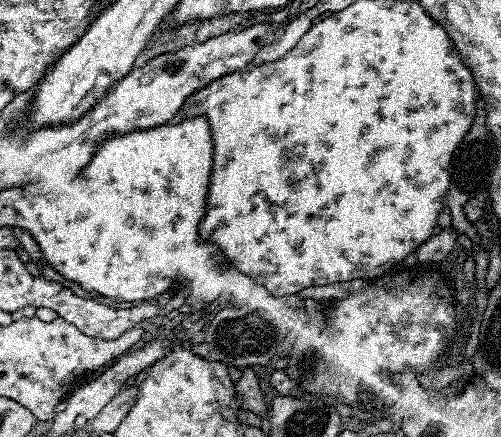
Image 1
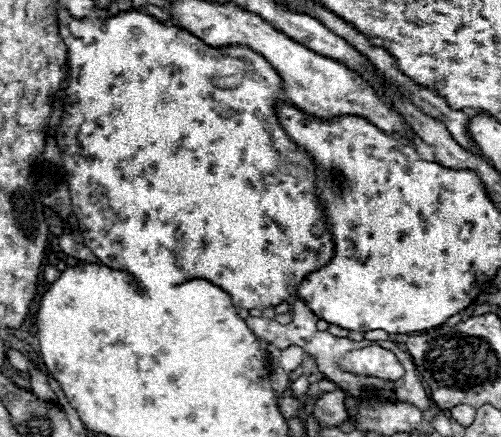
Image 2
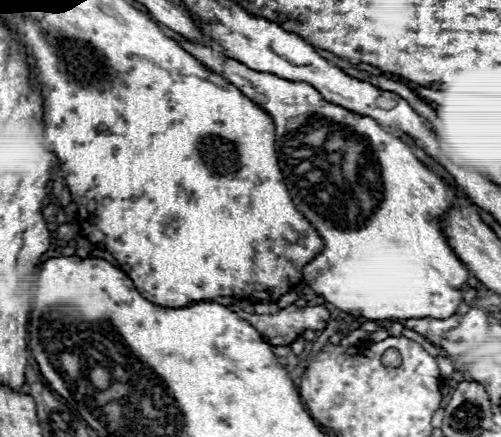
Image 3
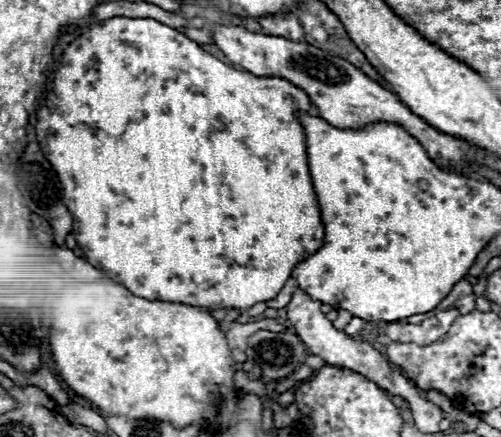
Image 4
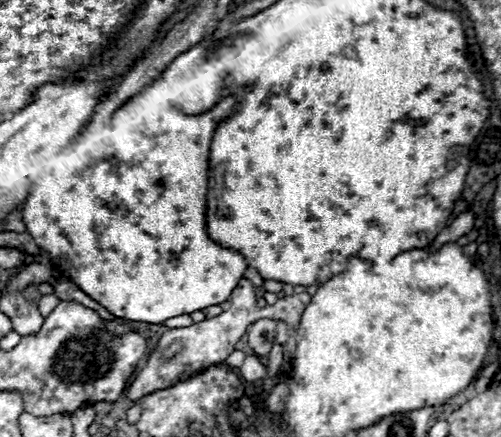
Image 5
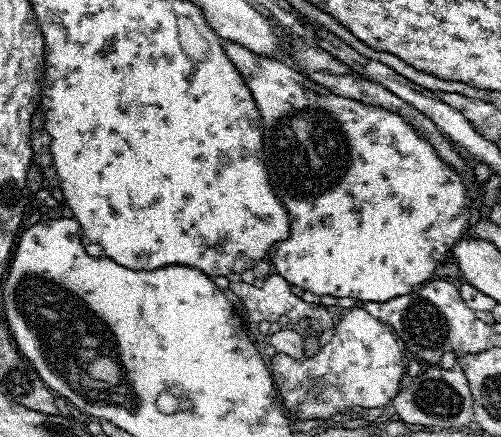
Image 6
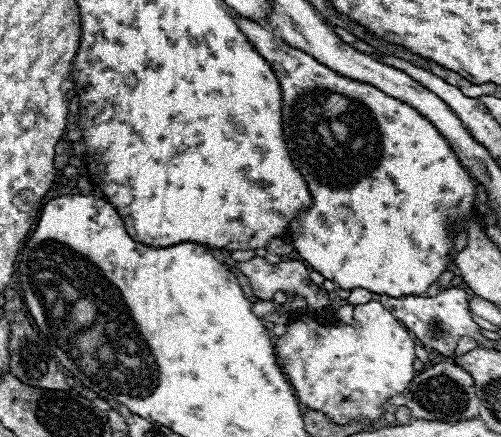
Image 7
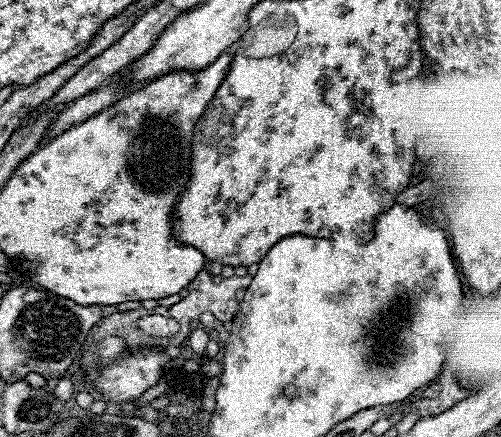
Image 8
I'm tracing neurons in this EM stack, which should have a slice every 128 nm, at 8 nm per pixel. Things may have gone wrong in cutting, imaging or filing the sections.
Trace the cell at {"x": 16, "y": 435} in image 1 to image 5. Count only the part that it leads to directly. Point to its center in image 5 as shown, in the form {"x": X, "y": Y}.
{"x": 50, "y": 433}

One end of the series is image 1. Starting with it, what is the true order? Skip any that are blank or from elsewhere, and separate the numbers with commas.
1, 4, 5, 2, 8, 6, 7, 3

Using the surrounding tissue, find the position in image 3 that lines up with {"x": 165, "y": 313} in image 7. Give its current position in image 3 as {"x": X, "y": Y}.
{"x": 193, "y": 369}

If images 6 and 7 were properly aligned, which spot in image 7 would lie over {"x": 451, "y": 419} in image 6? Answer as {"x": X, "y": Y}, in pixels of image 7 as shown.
{"x": 460, "y": 419}

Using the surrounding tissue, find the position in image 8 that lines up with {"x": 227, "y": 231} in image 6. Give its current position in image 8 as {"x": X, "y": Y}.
{"x": 241, "y": 217}

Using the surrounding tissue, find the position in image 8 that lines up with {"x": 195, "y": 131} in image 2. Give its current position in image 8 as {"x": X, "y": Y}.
{"x": 299, "y": 89}

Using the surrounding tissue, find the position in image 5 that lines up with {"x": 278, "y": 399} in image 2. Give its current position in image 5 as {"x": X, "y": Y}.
{"x": 270, "y": 378}

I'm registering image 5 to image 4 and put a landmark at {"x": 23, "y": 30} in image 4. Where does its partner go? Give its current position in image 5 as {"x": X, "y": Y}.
{"x": 496, "y": 4}

